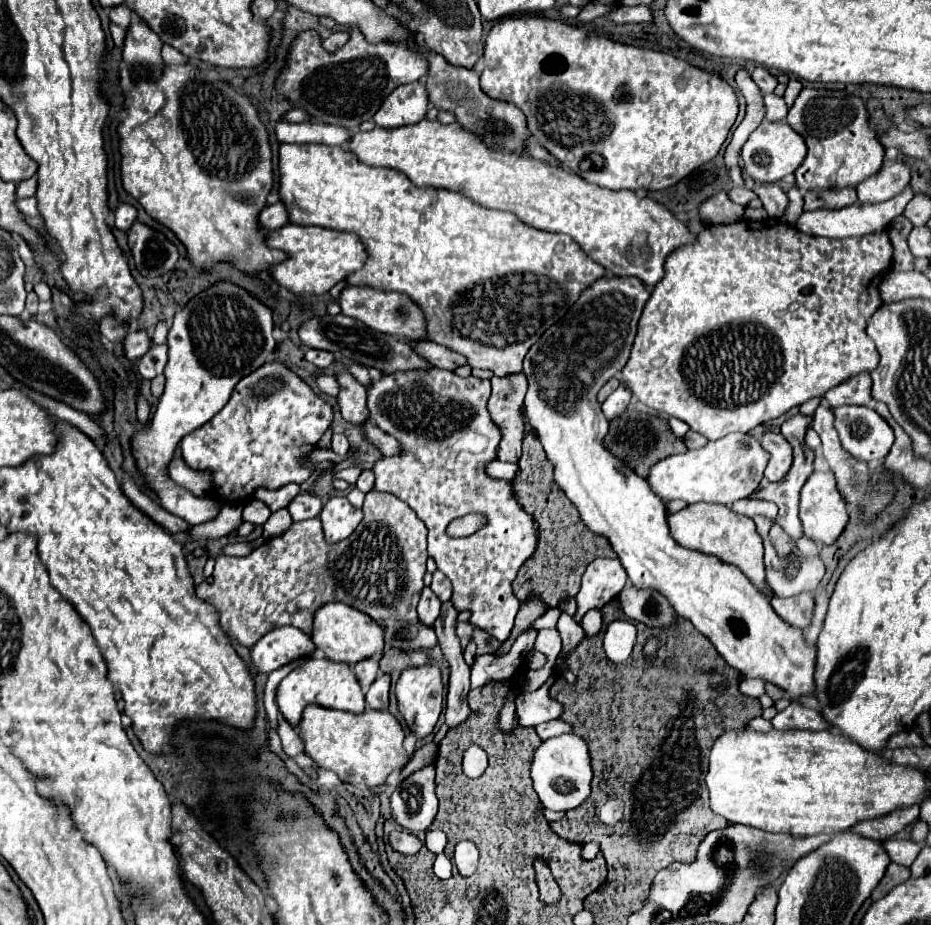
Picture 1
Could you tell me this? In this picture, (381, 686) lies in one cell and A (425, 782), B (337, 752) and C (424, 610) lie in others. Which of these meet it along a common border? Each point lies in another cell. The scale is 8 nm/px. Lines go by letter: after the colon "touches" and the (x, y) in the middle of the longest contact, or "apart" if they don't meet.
A: apart
B: touches (376, 709)
C: apart

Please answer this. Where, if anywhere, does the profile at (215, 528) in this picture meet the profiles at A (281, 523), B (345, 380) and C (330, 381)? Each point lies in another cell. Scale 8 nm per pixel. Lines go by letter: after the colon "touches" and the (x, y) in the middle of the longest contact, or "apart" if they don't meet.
A: apart
B: apart
C: apart

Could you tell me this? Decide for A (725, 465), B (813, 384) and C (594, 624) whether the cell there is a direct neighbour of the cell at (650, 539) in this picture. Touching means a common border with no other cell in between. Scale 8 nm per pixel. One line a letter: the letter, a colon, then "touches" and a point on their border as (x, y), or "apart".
A: touches (654, 492)
B: touches (636, 334)
C: touches (587, 612)

